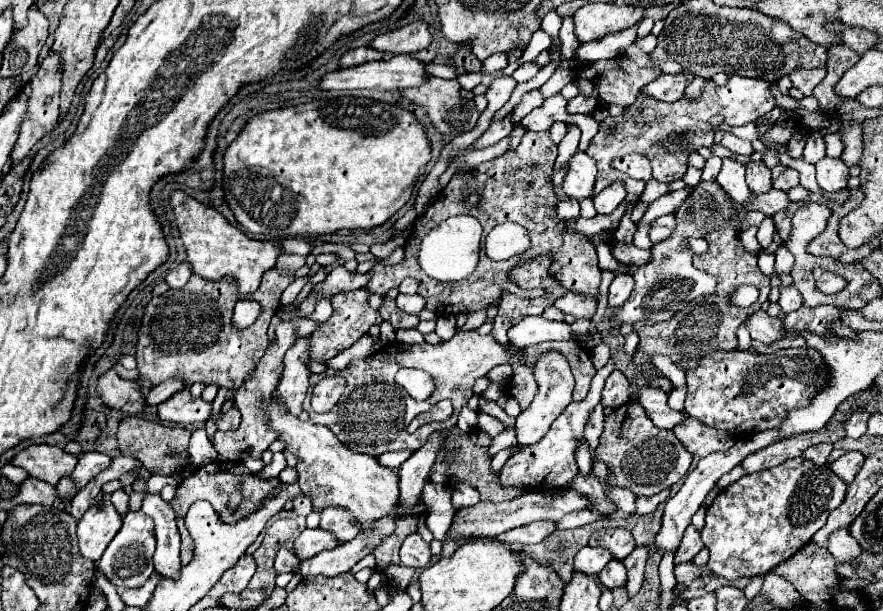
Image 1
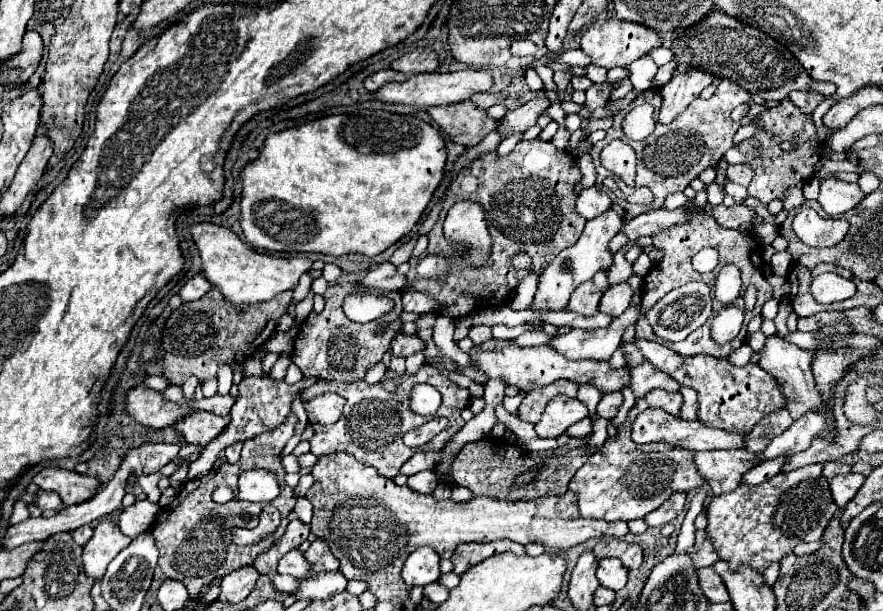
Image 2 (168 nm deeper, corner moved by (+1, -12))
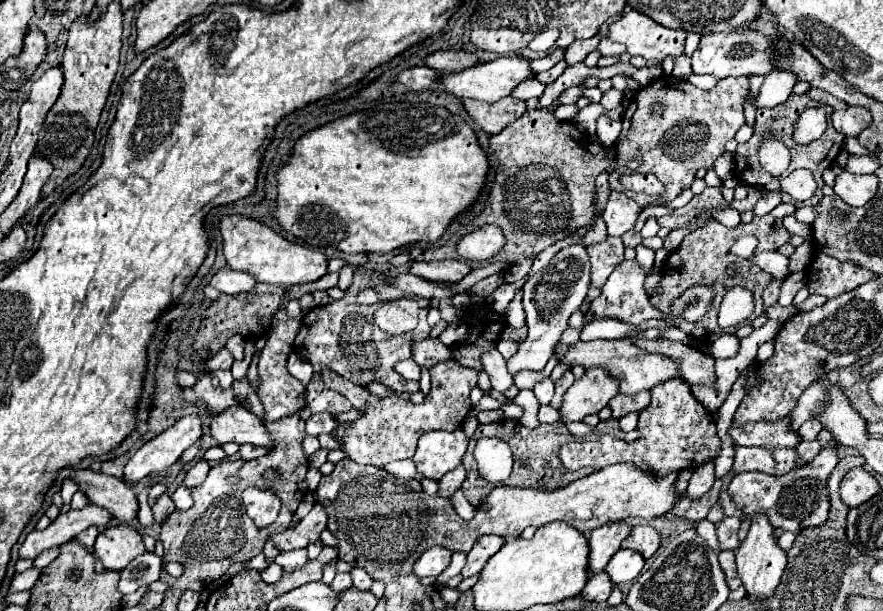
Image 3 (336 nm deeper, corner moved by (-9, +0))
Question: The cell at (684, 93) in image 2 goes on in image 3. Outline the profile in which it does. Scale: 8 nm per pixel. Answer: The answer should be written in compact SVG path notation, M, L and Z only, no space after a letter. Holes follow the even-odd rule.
M738 28L728 34L708 34L702 36L696 52L692 54L692 70L694 74L712 74L714 78L728 76L766 76L776 68L776 60L782 56L790 56L788 44L782 46L780 36L764 36L752 28Z

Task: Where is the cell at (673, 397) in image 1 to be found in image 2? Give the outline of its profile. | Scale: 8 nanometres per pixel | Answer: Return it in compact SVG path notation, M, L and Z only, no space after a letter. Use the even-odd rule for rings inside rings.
M680 388L680 394L684 396L684 404L680 408L682 420L696 420L696 392L692 388Z

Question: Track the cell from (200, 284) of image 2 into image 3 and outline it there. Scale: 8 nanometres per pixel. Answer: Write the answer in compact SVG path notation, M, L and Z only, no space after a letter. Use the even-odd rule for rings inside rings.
M226 266L212 276L210 284L224 294L236 296L240 292L250 292L256 286L256 280L252 280L252 276L248 276L248 272L236 272Z

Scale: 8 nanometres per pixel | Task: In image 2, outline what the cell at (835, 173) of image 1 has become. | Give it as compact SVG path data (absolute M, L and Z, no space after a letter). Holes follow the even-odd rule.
M830 176L820 184L818 204L828 216L836 216L836 214L844 214L850 208L854 208L862 198L864 194L858 188L858 184L848 184L844 180Z

